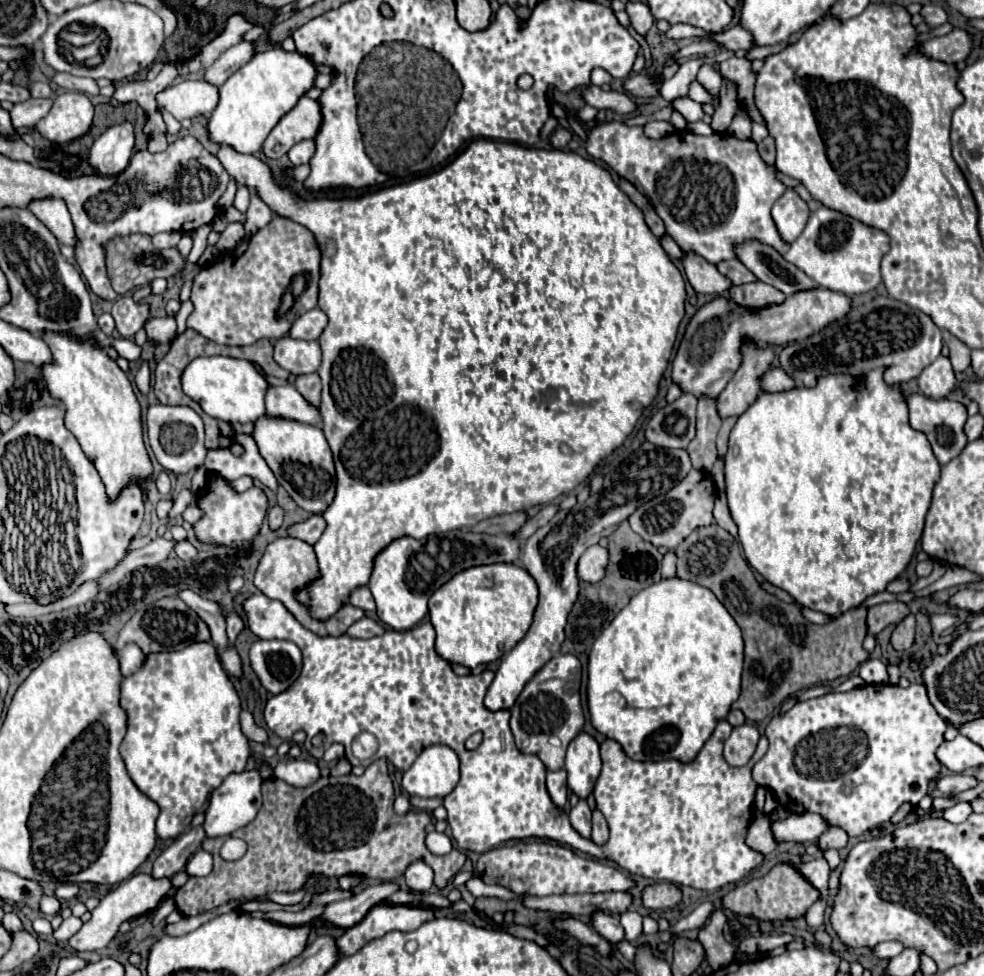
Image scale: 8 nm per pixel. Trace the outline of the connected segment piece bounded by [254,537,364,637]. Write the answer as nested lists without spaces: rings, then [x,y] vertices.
[[[286,537],[286,539],[276,539],[274,543],[268,545],[264,557],[260,559],[260,565],[256,569],[256,579],[254,579],[254,585],[258,587],[260,593],[264,593],[266,597],[270,599],[276,599],[280,603],[284,603],[284,607],[310,631],[314,631],[316,635],[324,637],[324,635],[344,635],[344,631],[358,619],[364,617],[364,611],[350,605],[350,603],[344,603],[338,613],[334,613],[328,621],[318,621],[314,619],[308,609],[304,609],[304,605],[300,605],[294,597],[296,589],[302,589],[304,585],[310,585],[312,581],[320,579],[320,571],[318,571],[318,563],[316,563],[316,555],[314,555],[314,549],[300,541],[300,539],[292,539],[292,537]]]

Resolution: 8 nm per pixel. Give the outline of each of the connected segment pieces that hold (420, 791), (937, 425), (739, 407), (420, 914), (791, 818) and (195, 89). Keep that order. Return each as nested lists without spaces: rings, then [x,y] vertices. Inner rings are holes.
[[[446,745],[424,749],[402,777],[402,789],[418,797],[446,797],[458,783],[458,755]]]
[[[920,393],[910,395],[906,401],[908,401],[908,409],[910,409],[910,425],[914,429],[926,433],[926,437],[928,437],[940,465],[946,465],[948,461],[958,457],[962,453],[964,445],[968,445],[968,437],[964,433],[964,421],[968,419],[966,407],[962,403],[950,401],[950,399],[934,401],[934,399],[930,399],[926,395],[920,395]]]
[[[752,343],[742,347],[744,361],[728,387],[716,399],[716,411],[722,419],[742,415],[750,403],[762,391],[760,379],[770,369],[774,359],[774,349],[756,349]]]
[[[380,903],[374,905],[360,923],[346,929],[346,933],[336,939],[338,949],[342,955],[354,955],[372,939],[384,937],[390,931],[414,931],[432,919],[434,911],[426,907]]]
[[[792,813],[786,819],[778,819],[770,823],[772,837],[776,843],[784,843],[784,841],[816,843],[826,827],[828,823],[814,813],[802,813],[802,815]]]
[[[182,81],[156,95],[158,109],[172,113],[178,121],[210,115],[218,105],[218,87],[208,81]]]

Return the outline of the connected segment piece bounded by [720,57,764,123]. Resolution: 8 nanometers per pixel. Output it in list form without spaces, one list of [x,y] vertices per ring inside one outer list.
[[[730,57],[720,63],[720,75],[728,81],[734,81],[736,85],[736,95],[738,103],[748,111],[750,119],[756,123],[764,123],[760,117],[760,111],[754,105],[754,83],[756,83],[756,73],[752,71],[752,61],[750,59],[738,59]]]

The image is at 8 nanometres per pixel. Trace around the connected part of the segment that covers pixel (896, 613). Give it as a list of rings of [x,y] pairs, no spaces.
[[[880,603],[868,609],[868,633],[878,635],[884,627],[900,623],[908,615],[908,607],[904,603]]]

